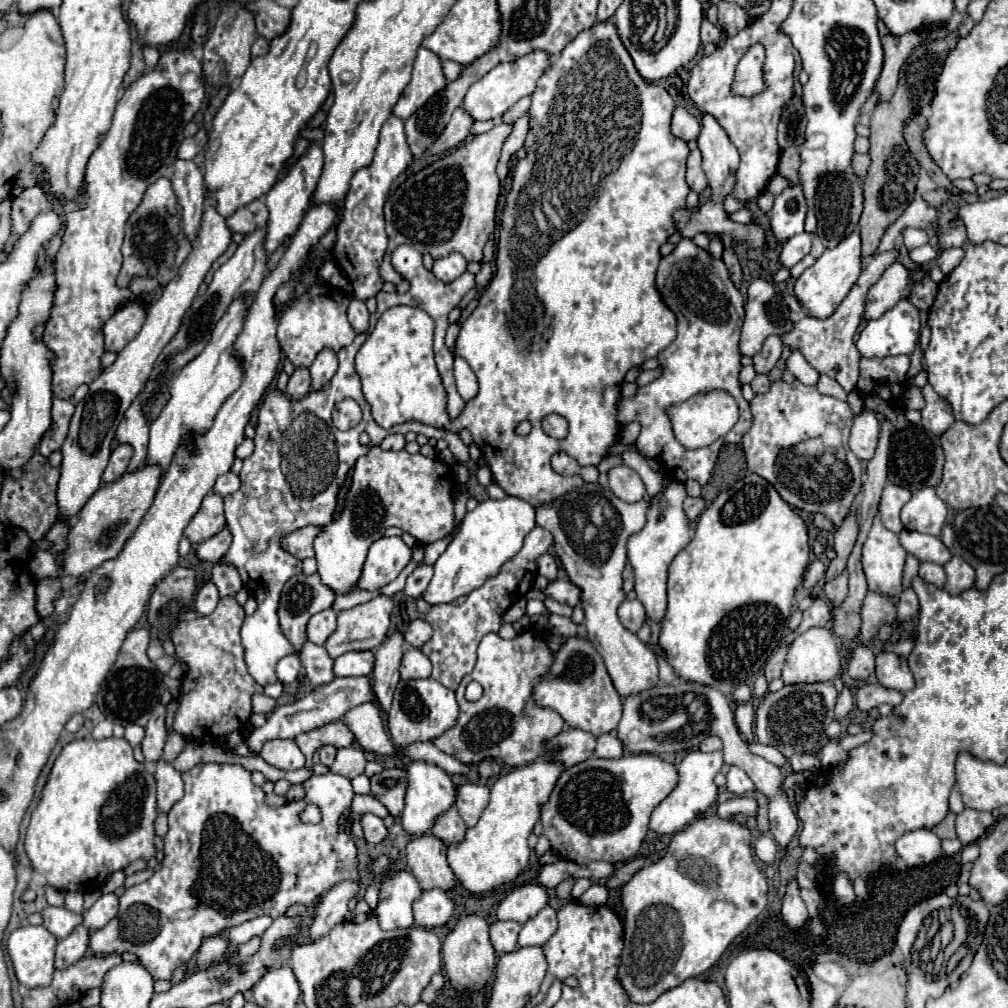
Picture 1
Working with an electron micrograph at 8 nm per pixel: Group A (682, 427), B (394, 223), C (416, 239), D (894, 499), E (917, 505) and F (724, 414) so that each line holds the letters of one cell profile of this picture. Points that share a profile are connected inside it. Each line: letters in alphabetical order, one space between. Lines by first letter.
A F
B C
D
E

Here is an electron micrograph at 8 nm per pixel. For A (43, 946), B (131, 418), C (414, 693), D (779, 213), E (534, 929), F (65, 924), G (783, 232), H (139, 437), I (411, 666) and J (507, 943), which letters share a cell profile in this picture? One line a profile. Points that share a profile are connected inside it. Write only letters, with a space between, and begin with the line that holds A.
A
B H
C
D G
E
F
I
J

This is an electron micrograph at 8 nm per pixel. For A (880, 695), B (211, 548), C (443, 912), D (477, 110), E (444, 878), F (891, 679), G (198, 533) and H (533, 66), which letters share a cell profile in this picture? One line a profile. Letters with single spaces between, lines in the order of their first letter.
A
B
C
D H
E
F
G

